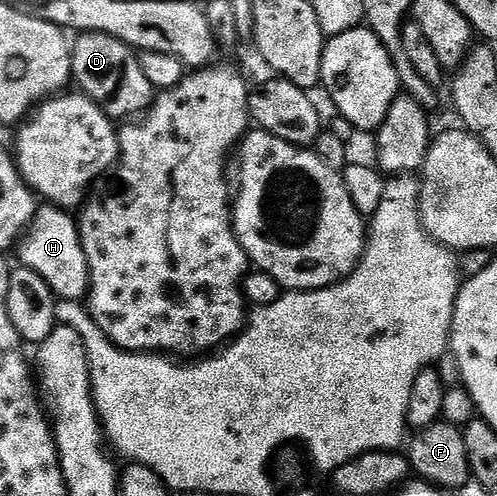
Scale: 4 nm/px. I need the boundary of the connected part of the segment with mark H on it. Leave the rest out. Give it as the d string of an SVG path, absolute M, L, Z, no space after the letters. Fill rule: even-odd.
M54 206L40 207L31 221L29 231L18 245L18 252L18 263L41 274L41 278L45 278L45 282L59 300L82 301L88 295L91 271L85 258L83 243L79 240L79 225L70 211Z

